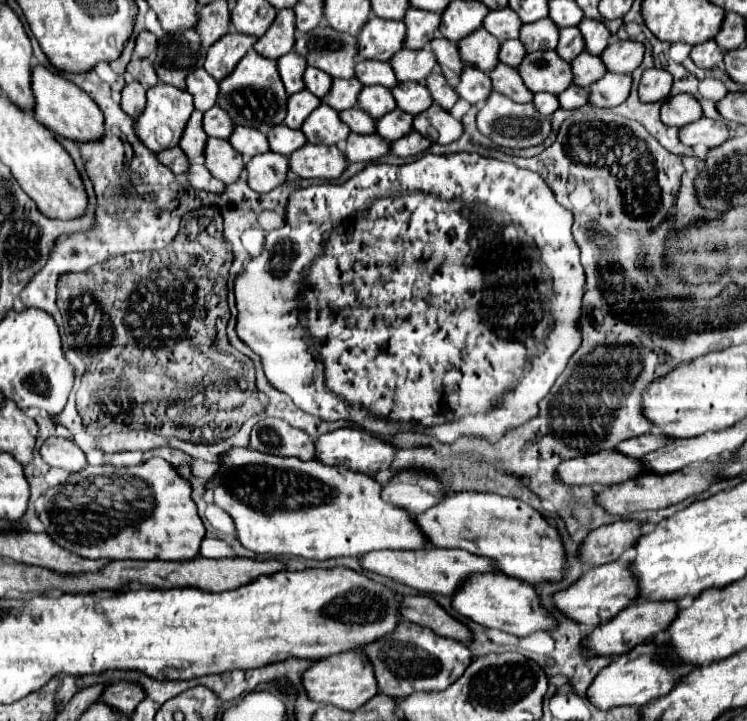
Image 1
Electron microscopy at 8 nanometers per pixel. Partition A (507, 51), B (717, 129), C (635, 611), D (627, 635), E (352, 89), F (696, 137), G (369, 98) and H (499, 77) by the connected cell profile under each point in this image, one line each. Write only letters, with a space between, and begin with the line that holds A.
A
B F
C D
E
G
H

